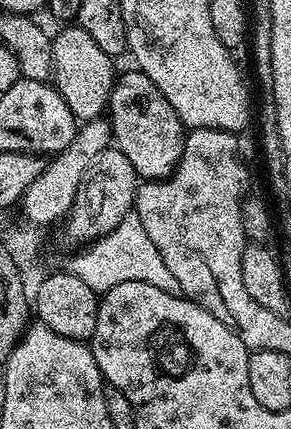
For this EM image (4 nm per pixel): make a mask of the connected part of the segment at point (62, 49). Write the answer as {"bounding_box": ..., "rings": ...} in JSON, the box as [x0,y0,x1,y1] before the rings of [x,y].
{"bounding_box":[52,23,115,122],"rings":[[[73,23],[62,29],[65,30],[53,37],[52,84],[59,91],[63,103],[71,107],[78,122],[96,121],[109,107],[109,96],[115,80],[114,58],[103,51],[103,47],[99,47],[99,43],[95,43],[95,39],[91,39],[91,35],[87,35],[80,25]]]}

